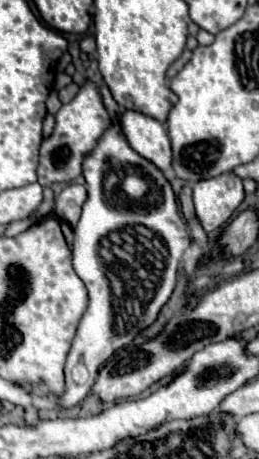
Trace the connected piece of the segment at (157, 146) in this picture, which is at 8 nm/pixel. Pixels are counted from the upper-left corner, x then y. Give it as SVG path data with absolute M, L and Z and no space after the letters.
M125 111L121 117L121 129L125 137L129 133L129 145L133 151L151 161L159 171L171 169L171 141L167 129L159 121L137 111Z

